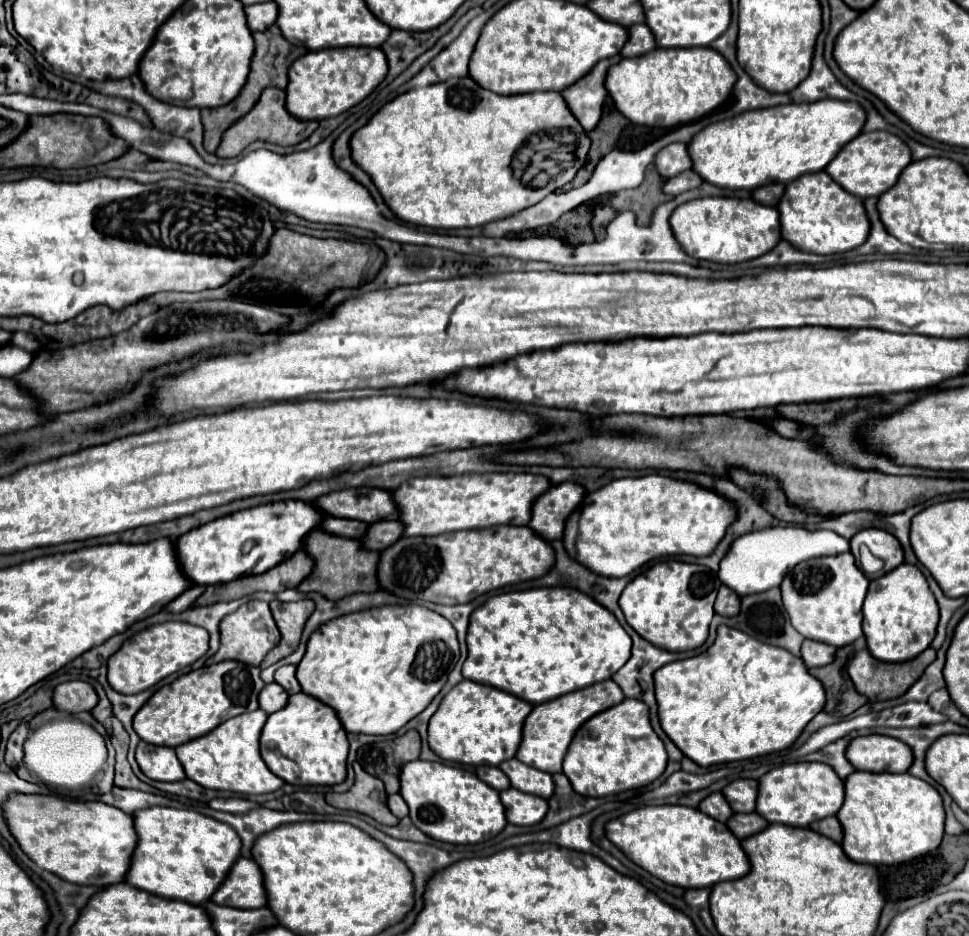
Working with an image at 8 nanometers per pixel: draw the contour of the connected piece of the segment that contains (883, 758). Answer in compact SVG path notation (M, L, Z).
M858 736L846 748L846 758L854 770L906 772L912 764L912 750L890 736Z

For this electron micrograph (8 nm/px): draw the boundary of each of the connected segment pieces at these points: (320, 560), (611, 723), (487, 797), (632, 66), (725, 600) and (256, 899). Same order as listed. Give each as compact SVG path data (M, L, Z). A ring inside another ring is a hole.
M312 532L312 540L308 540L308 554L314 556L316 568L312 576L308 576L298 590L302 592L320 592L330 600L340 600L348 594L356 592L376 592L380 590L378 582L378 564L380 552L364 548L364 544L356 538L342 538L330 532Z
M626 698L580 726L564 756L564 774L576 792L600 798L652 784L664 772L666 762L668 754L650 726L648 706Z
M414 760L400 772L400 796L410 808L410 820L418 830L434 840L450 844L484 842L506 826L504 806L494 788L478 780L476 774L442 762Z
M656 48L640 58L624 58L608 70L606 90L618 112L634 124L674 128L702 118L720 106L736 82L730 64L712 48Z
M720 586L714 612L720 616L736 616L738 610L740 610L740 596L736 596L736 592L732 592L730 588Z
M248 858L236 860L236 866L232 866L232 872L228 872L228 876L224 878L224 884L220 884L220 890L216 890L210 900L216 904L232 906L232 908L262 908L262 906L266 906L262 872L256 866L256 862L248 860Z

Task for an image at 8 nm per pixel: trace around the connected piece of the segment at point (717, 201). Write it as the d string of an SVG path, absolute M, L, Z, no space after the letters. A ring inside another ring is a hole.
M700 198L680 204L670 216L670 230L688 256L720 264L738 264L758 258L780 242L776 208L742 198Z

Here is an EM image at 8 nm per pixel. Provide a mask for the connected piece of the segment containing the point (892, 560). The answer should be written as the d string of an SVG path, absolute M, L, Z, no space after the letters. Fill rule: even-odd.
M864 528L858 534L854 534L850 538L850 550L852 550L852 554L856 558L858 558L860 544L866 544L874 556L878 556L878 558L884 560L882 572L868 574L870 580L874 580L874 578L878 578L882 574L888 574L890 570L894 570L896 566L900 566L904 562L904 554L902 554L900 542L892 534L888 534L886 530L880 530L880 528Z

